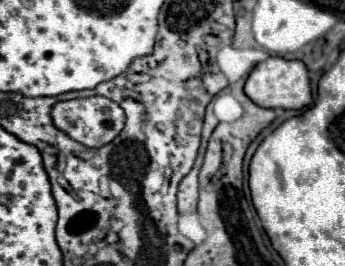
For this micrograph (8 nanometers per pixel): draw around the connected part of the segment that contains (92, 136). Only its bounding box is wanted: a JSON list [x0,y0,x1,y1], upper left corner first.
[51,96,125,148]

